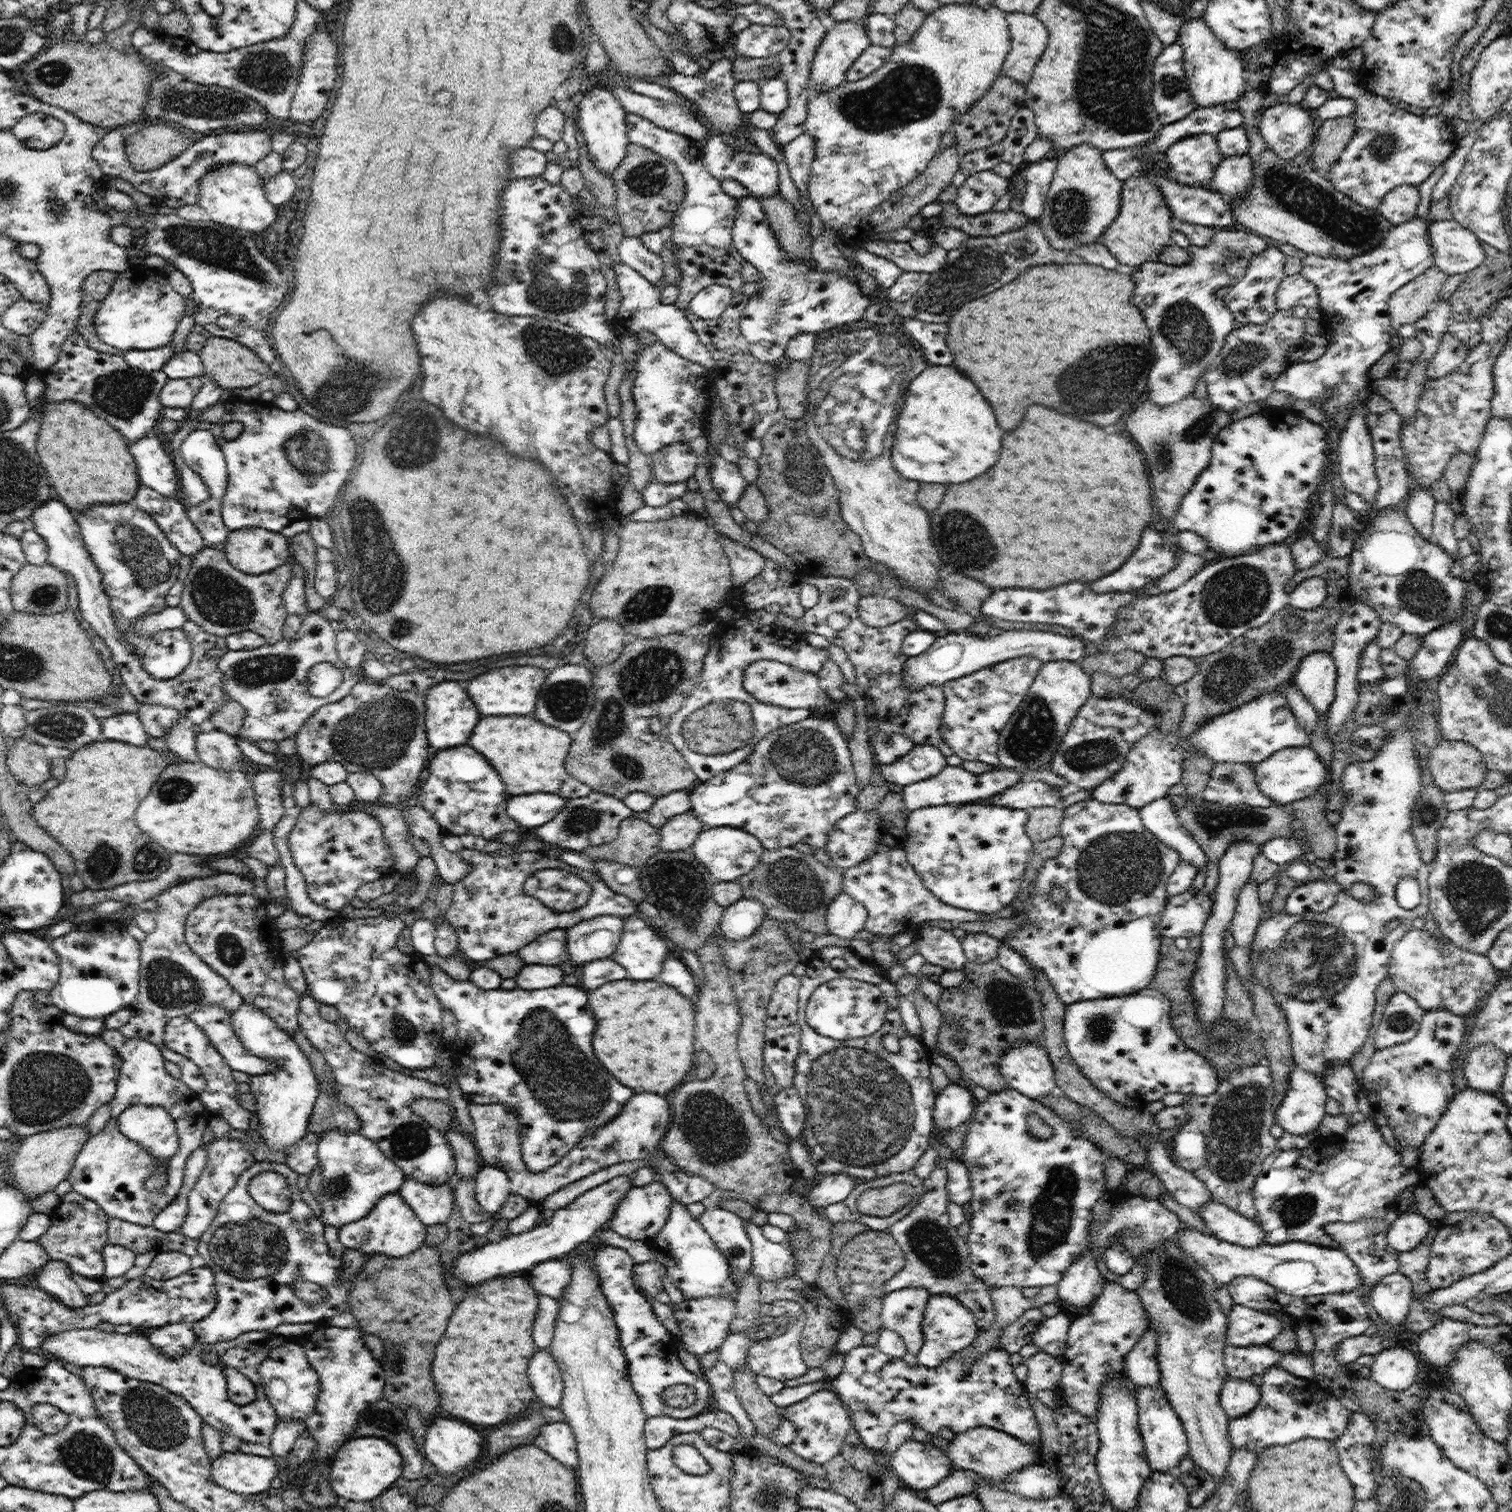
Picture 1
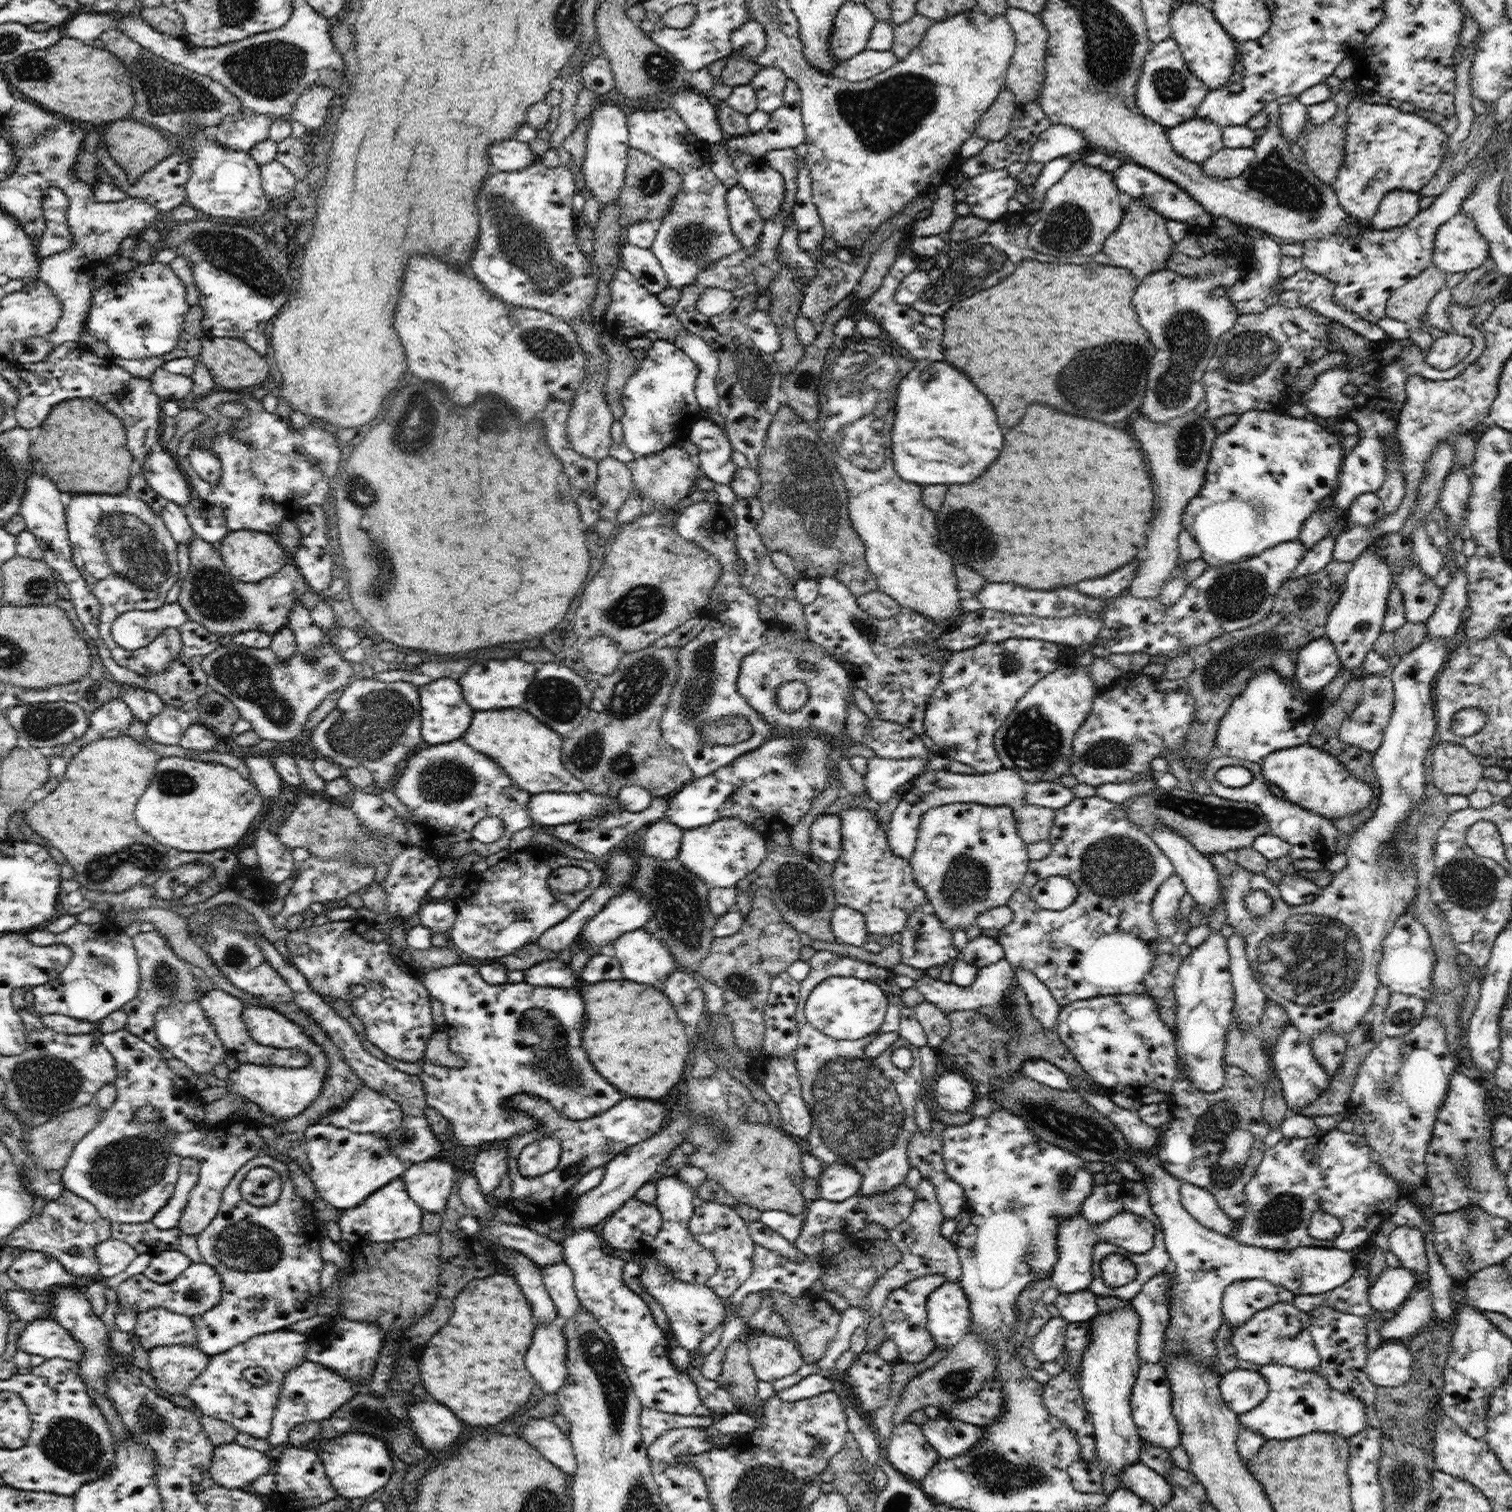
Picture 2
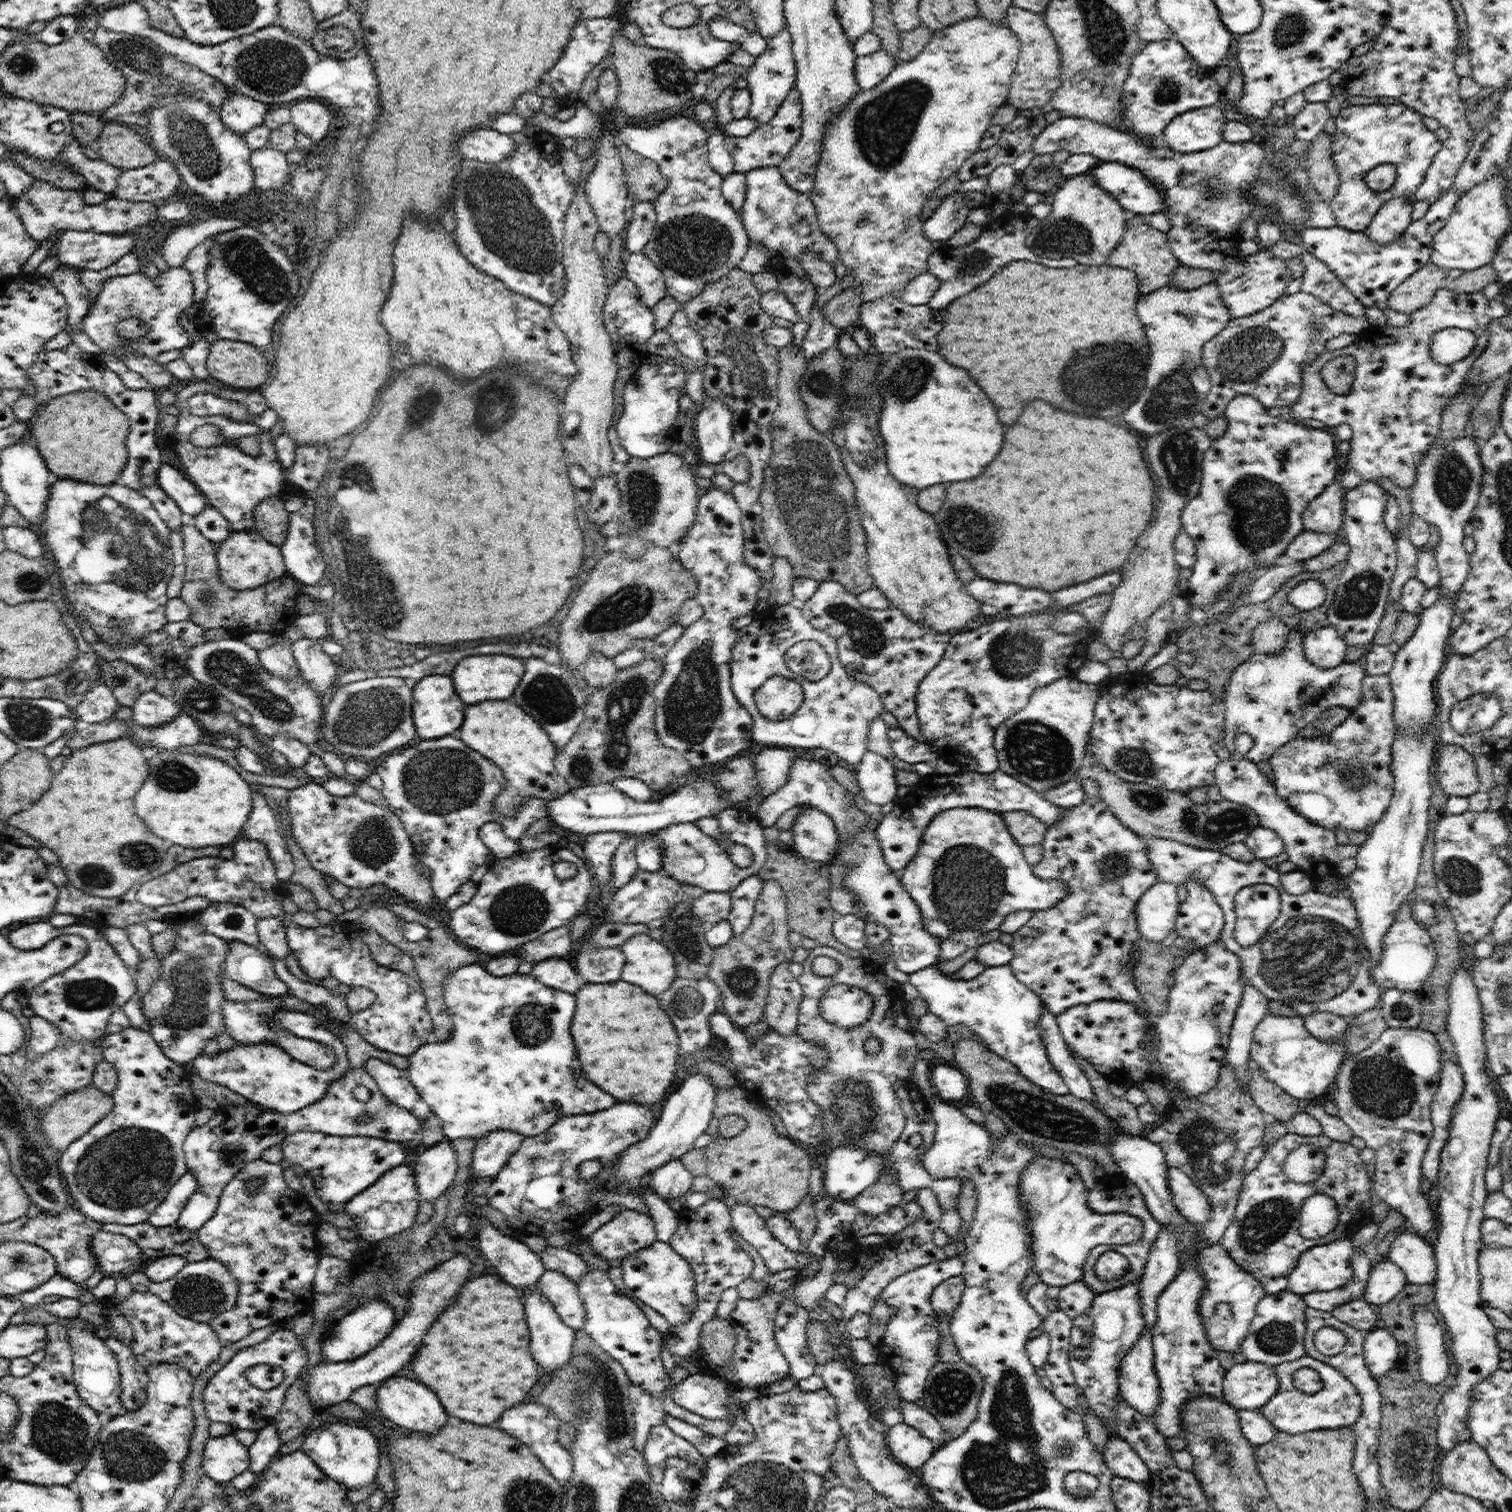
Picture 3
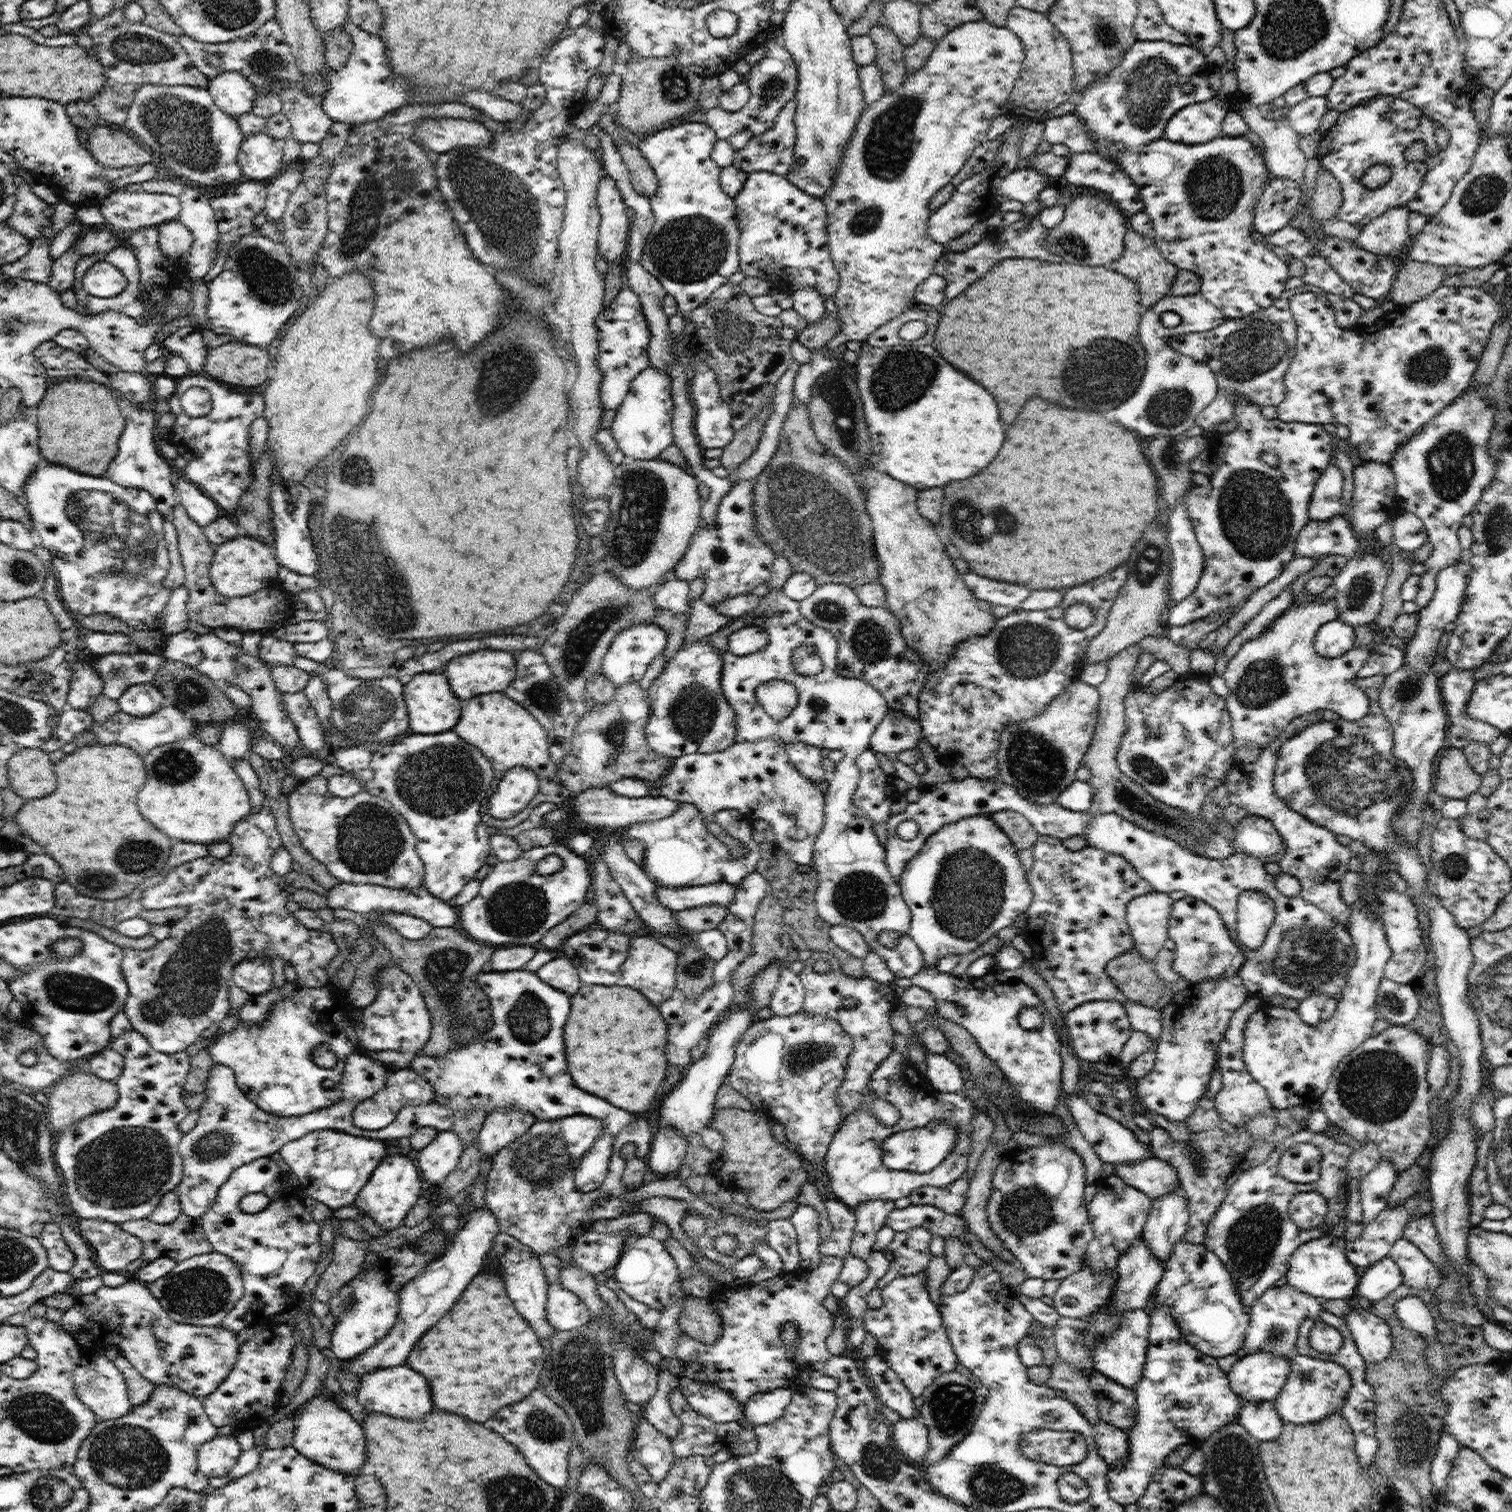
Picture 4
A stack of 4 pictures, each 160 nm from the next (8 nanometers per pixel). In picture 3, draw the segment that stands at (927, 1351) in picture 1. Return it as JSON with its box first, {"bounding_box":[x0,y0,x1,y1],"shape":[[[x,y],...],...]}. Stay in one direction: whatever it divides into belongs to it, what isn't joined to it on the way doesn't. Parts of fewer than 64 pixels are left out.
{"bounding_box":[930,1275,965,1318],"shape":[[[961,1275],[948,1278],[936,1286],[932,1291],[930,1304],[937,1318],[939,1316],[951,1316],[955,1313],[964,1289],[965,1282]]]}

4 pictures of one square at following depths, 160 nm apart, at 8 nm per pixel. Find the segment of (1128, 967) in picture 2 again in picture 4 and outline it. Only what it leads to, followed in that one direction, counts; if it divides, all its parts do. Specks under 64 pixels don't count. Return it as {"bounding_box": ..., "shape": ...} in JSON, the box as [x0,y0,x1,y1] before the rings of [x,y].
{"bounding_box":[1022,835,1162,1079],"shape":[[[1039,835],[1033,846],[1033,857],[1033,868],[1027,873],[1028,882],[1033,890],[1033,901],[1026,912],[1026,926],[1022,928],[1022,935],[1032,948],[1032,966],[1046,980],[1048,988],[1054,993],[1058,1008],[1064,1015],[1092,1000],[1116,1000],[1124,1004],[1132,1030],[1146,1032],[1154,1040],[1152,1049],[1131,1061],[1127,1070],[1128,1076],[1134,1079],[1146,1077],[1155,1066],[1157,1042],[1162,1030],[1161,1011],[1128,1000],[1110,978],[1106,965],[1113,958],[1135,947],[1135,940],[1126,918],[1127,904],[1137,896],[1154,891],[1152,885],[1140,878],[1136,870],[1130,866],[1128,859],[1121,854],[1109,853],[1088,844],[1081,850],[1072,851],[1066,848],[1059,838]]]}

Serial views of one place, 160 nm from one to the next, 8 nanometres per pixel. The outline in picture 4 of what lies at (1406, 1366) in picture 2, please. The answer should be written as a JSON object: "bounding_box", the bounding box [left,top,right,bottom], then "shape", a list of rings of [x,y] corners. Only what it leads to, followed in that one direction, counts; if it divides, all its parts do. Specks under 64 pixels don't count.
{"bounding_box":[1342,1302,1393,1364],"shape":[[[1353,1302],[1352,1307],[1352,1312],[1342,1318],[1350,1329],[1358,1352],[1367,1364],[1386,1360],[1393,1346],[1389,1324],[1356,1302]]]}

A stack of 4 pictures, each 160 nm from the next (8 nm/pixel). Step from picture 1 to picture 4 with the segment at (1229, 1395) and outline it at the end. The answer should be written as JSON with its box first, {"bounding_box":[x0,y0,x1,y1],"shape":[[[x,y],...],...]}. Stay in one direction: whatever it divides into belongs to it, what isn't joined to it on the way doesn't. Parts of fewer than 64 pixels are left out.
{"bounding_box":[1227,1352,1291,1401],"shape":[[[1260,1352],[1238,1359],[1227,1372],[1230,1388],[1243,1401],[1275,1401],[1283,1390],[1291,1359],[1278,1353]]]}

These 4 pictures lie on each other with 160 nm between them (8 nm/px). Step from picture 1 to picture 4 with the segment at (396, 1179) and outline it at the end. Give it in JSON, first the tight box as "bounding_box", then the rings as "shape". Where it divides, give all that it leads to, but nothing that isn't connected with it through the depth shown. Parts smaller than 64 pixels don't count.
{"bounding_box":[279,1130,389,1211],"shape":[[[320,1130],[288,1142],[279,1153],[290,1167],[289,1171],[299,1178],[303,1192],[335,1211],[355,1206],[358,1193],[389,1150],[379,1139],[356,1137],[340,1130]]]}

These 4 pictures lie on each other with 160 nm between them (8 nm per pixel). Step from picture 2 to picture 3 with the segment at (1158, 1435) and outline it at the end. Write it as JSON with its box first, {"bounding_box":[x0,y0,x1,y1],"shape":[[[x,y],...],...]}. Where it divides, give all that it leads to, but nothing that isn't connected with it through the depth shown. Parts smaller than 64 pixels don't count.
{"bounding_box":[1119,1326,1161,1420],"shape":[[[1145,1326],[1136,1345],[1119,1364],[1119,1390],[1132,1408],[1153,1420],[1159,1407],[1161,1388],[1151,1336],[1151,1329]]]}

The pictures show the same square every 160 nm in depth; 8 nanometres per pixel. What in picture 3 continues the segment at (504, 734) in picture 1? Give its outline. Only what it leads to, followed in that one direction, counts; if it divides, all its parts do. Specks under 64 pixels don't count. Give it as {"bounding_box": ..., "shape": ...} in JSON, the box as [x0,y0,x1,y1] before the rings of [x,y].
{"bounding_box":[460,700,571,817],"shape":[[[512,700],[468,706],[460,738],[503,770],[507,784],[496,797],[495,809],[504,816],[511,817],[526,799],[534,797],[549,801],[560,798],[571,789],[568,781],[555,769],[558,748],[550,742],[540,723]]]}

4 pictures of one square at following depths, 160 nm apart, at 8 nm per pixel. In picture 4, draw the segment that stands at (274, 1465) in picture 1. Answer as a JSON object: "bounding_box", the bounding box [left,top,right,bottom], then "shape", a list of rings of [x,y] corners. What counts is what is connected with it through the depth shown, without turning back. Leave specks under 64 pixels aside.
{"bounding_box":[197,1435,241,1478],"shape":[[[234,1435],[215,1436],[205,1442],[197,1454],[197,1467],[206,1478],[228,1475],[241,1455]]]}

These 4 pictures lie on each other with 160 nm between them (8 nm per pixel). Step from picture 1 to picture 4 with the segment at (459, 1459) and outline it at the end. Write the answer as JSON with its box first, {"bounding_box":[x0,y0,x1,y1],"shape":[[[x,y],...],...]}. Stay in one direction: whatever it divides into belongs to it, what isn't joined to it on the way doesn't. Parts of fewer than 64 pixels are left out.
{"bounding_box":[356,1364,432,1420],"shape":[[[404,1364],[379,1368],[360,1376],[359,1382],[356,1397],[367,1411],[382,1412],[382,1414],[390,1414],[396,1418],[418,1420],[418,1418],[424,1418],[432,1410],[432,1394],[430,1394],[428,1380]]]}

